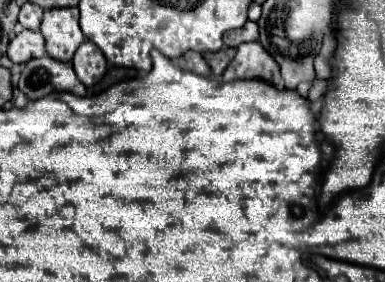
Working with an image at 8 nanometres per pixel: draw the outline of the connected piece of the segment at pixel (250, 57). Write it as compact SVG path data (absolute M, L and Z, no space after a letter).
M258 41L242 43L238 47L236 57L232 59L232 63L222 75L224 83L236 81L236 79L262 79L282 89L282 77L276 61L260 47Z

